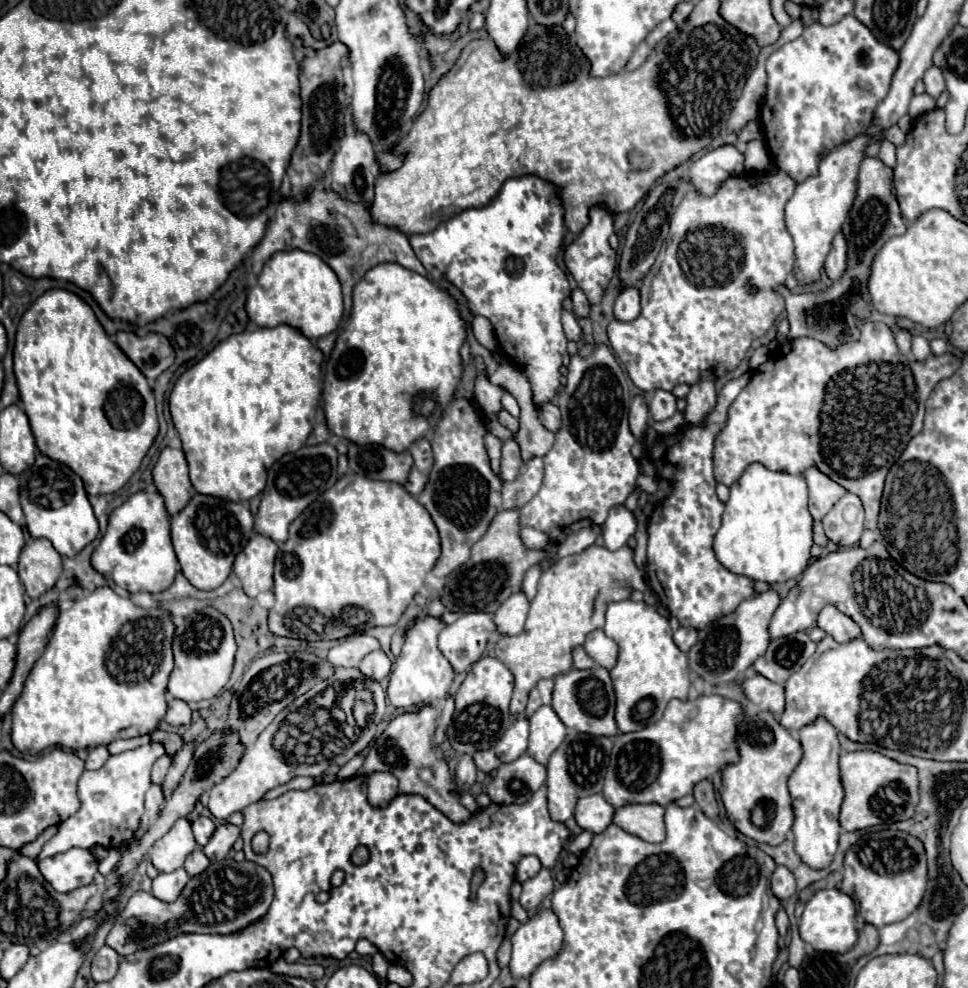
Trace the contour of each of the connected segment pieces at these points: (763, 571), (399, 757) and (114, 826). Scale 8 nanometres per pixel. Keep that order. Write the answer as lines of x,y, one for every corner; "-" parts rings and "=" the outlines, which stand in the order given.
751,464
731,486
723,522
715,534
717,560
735,574
775,584
797,578
807,568
811,546
813,518
807,510
805,478
=
423,706
417,712
401,714
395,720
391,720
387,730
375,740
373,748
369,748
363,766
357,770
357,776
369,776
371,772
391,772
399,780
399,794
423,796
429,804
441,810
451,822
461,824
471,818
471,812
459,804
461,788
455,786
455,780
453,780
453,774
449,772
447,762
443,758
437,758
433,748
435,722
439,714
441,714
439,708
=
149,742
135,750
109,756
107,764
99,770
85,770
77,782
81,808
59,824
57,834
43,846
37,860
65,852
71,846
91,848
99,844
105,848
117,848
133,838
139,832
143,796
151,786
151,766
161,754
165,754
165,748
157,742

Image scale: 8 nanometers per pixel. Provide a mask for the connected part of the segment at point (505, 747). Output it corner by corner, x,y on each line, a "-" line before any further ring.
517,718
511,728
501,736
499,744
495,744
493,752
499,756
501,762
513,762
527,750
527,738
529,738
529,720

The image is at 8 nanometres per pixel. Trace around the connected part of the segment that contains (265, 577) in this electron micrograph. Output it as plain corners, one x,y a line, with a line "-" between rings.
253,534
249,544
239,552
233,564
233,572
241,578
243,590
249,598
273,588
273,562
277,544
261,534

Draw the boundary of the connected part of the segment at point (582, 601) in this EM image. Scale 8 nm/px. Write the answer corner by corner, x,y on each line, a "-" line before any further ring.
589,546
579,554
557,560
545,570
537,584
537,594
529,604
525,630
519,636
501,636
495,648
497,658
515,676
513,698
509,710
525,712
525,696
543,678
555,678
573,666
571,650
585,642
585,636
603,628
605,608
613,600
629,598
631,590
645,590
647,576
633,562
633,550
623,546
615,552
603,546

